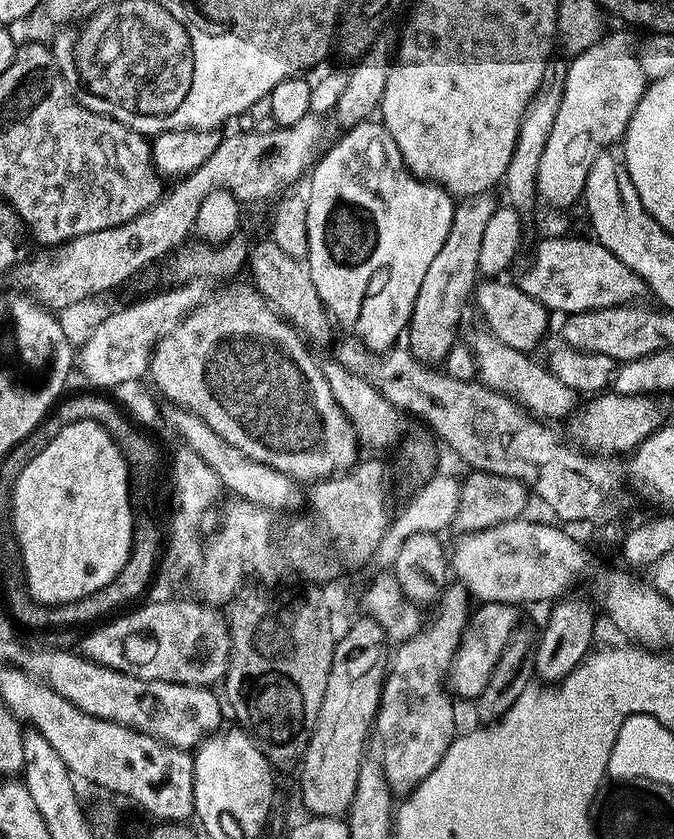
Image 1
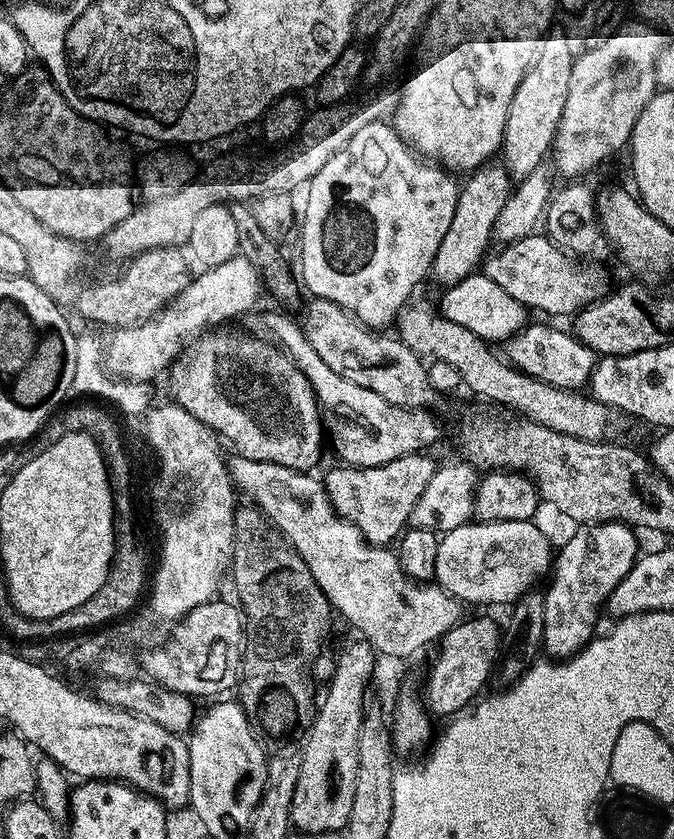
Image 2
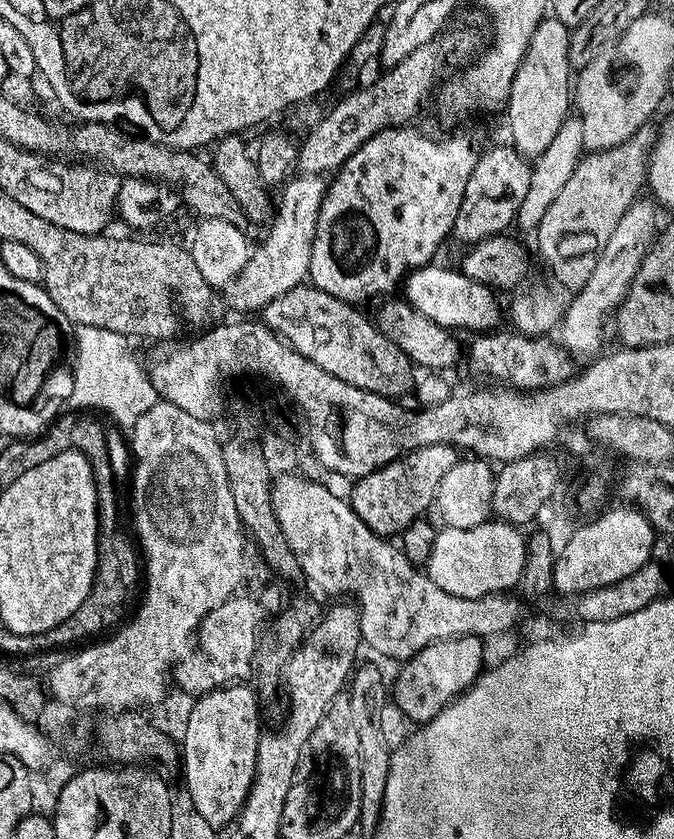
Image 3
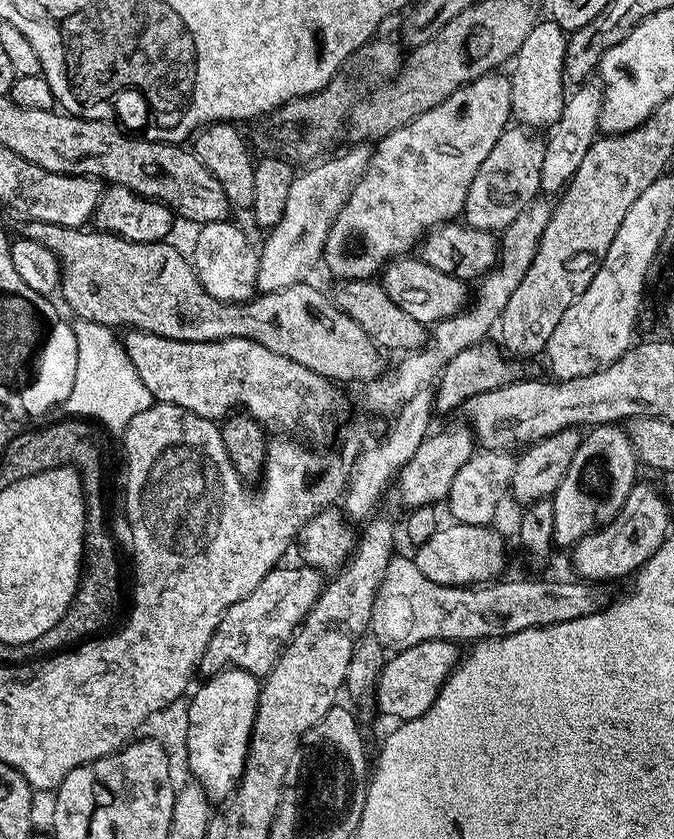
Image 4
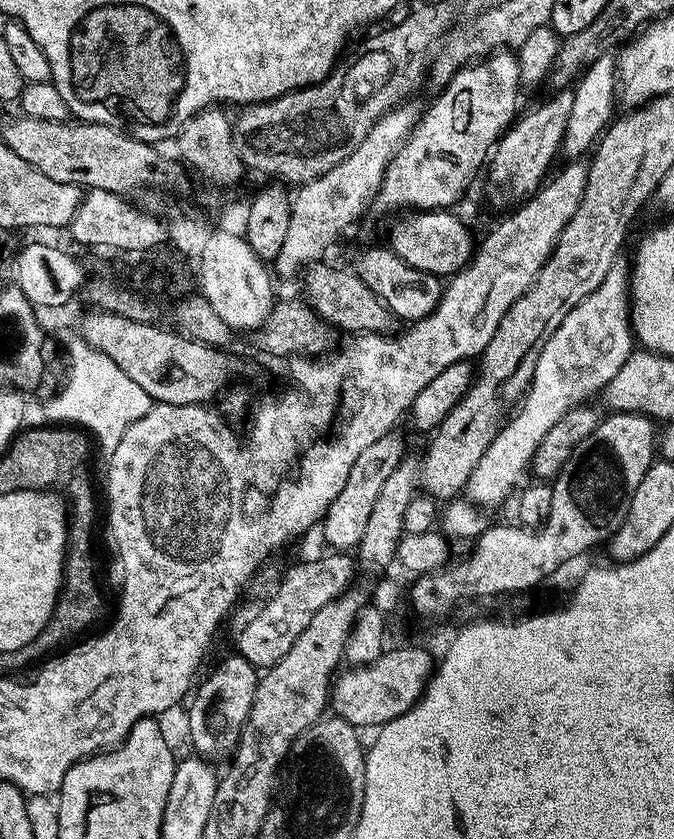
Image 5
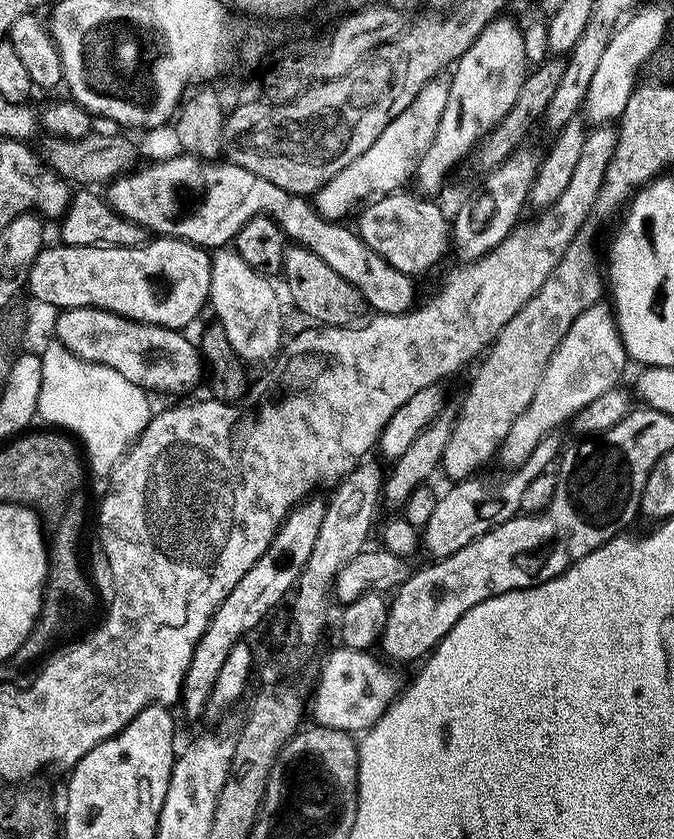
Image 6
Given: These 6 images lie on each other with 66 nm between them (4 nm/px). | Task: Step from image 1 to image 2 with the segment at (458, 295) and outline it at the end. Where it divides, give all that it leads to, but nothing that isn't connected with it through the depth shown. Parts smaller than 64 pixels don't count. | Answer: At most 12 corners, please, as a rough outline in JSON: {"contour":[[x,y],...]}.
{"contour":[[496,162],[459,185],[430,273],[444,288],[481,267],[514,191]]}

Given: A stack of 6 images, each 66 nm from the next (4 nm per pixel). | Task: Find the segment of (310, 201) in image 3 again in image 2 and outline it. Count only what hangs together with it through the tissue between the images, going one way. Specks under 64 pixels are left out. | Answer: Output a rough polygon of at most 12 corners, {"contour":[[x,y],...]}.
{"contour":[[235,255],[150,320],[111,333],[104,367],[152,382],[186,345],[251,313],[260,271]]}

